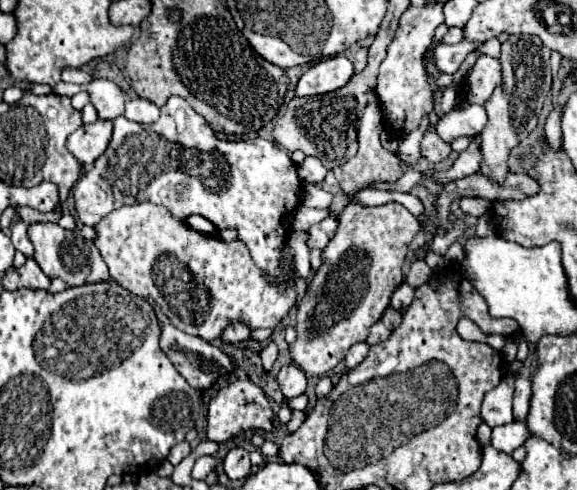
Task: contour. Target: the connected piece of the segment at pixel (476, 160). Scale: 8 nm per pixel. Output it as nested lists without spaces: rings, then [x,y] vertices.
[[[481,133],[475,135],[475,141],[471,141],[471,145],[457,157],[457,161],[453,163],[451,169],[433,171],[433,173],[429,173],[429,179],[435,179],[439,183],[449,183],[449,181],[457,181],[461,177],[477,173],[481,169],[481,161],[483,161],[479,137],[481,137]]]

